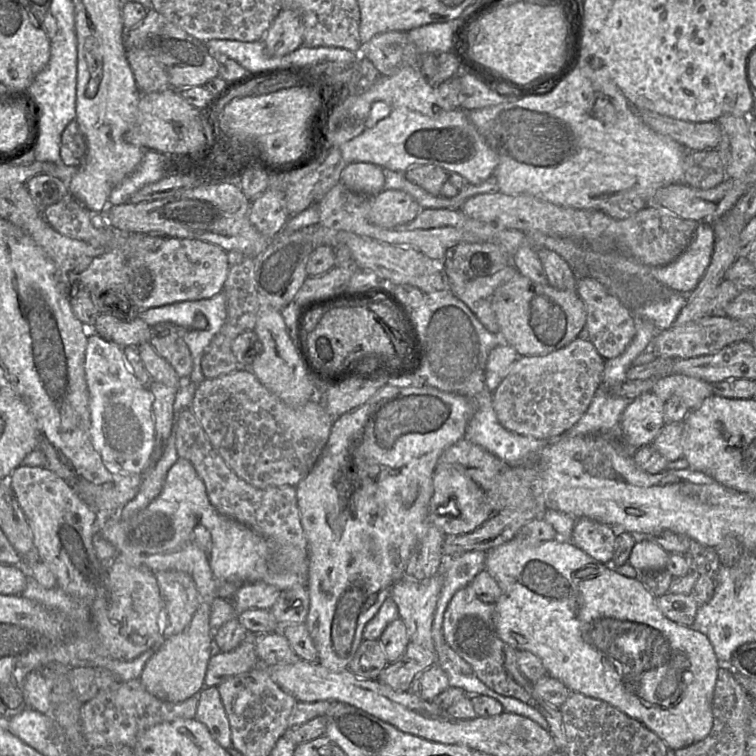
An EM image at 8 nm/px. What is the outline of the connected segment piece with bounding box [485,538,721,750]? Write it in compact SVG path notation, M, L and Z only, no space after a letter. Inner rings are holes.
M562 538L537 544L527 544L511 539L486 551L485 570L497 581L502 591L501 596L494 603L495 625L500 639L519 651L529 651L539 657L548 675L561 681L571 692L581 693L609 703L654 732L670 750L677 750L699 742L710 733L713 727L712 701L718 670L721 667L713 646L701 632L666 618L656 604L656 597L640 579L619 575L611 566L596 561L571 541ZM680 650L684 651L687 656L688 667L682 672L681 682L676 691L670 697L661 700L656 696L656 689L668 670L674 653L678 653Z

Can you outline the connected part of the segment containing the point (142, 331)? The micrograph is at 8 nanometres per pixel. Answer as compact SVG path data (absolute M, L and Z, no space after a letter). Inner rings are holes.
M99 313L93 327L99 336L121 348L137 348L143 343L149 343L151 336L150 326L139 317L123 321L113 315Z

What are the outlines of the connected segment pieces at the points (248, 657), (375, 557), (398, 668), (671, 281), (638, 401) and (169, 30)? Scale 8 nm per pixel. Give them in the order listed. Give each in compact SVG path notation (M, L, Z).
M248 632L245 639L234 650L213 653L208 662L204 685L218 686L232 676L256 668L260 664L256 652L256 636Z
M385 385L363 405L342 414L333 421L330 435L315 465L302 479L296 489L296 499L301 526L307 541L308 578L306 587L309 593L309 611L305 625L318 653L320 665L331 671L348 669L359 645L363 641L366 624L376 615L385 599L390 595L394 583L401 580L411 552L418 541L425 535L428 526L428 505L433 494L433 474L441 454L454 443L462 440L469 420L475 412L474 402L462 395L440 391L431 386L395 387Z
M409 642L402 656L388 664L377 680L394 690L408 691L415 676L436 663L435 651L429 651L418 644Z
M698 222L687 249L665 266L650 267L657 281L681 294L690 294L704 276L714 249L714 232L709 222Z
M652 392L634 399L621 416L621 441L632 450L651 444L666 425L664 405Z
M154 9L148 10L147 16L138 26L124 28L123 45L141 93L204 86L219 76L218 65L205 43L187 34Z

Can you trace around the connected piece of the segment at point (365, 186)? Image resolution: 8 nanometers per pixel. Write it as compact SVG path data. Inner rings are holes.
M350 163L340 176L340 183L348 189L367 196L374 196L381 192L384 182L383 168L372 163Z

